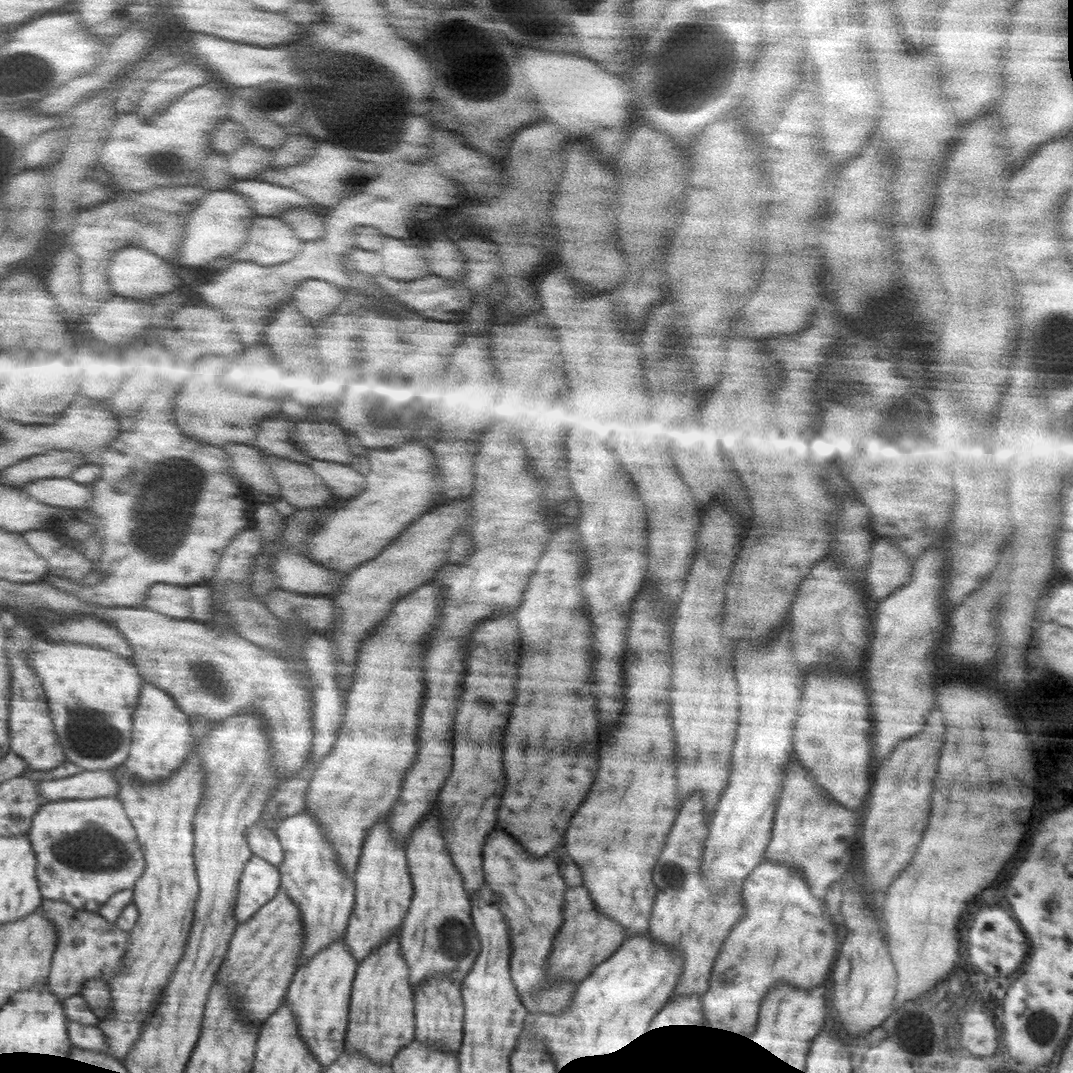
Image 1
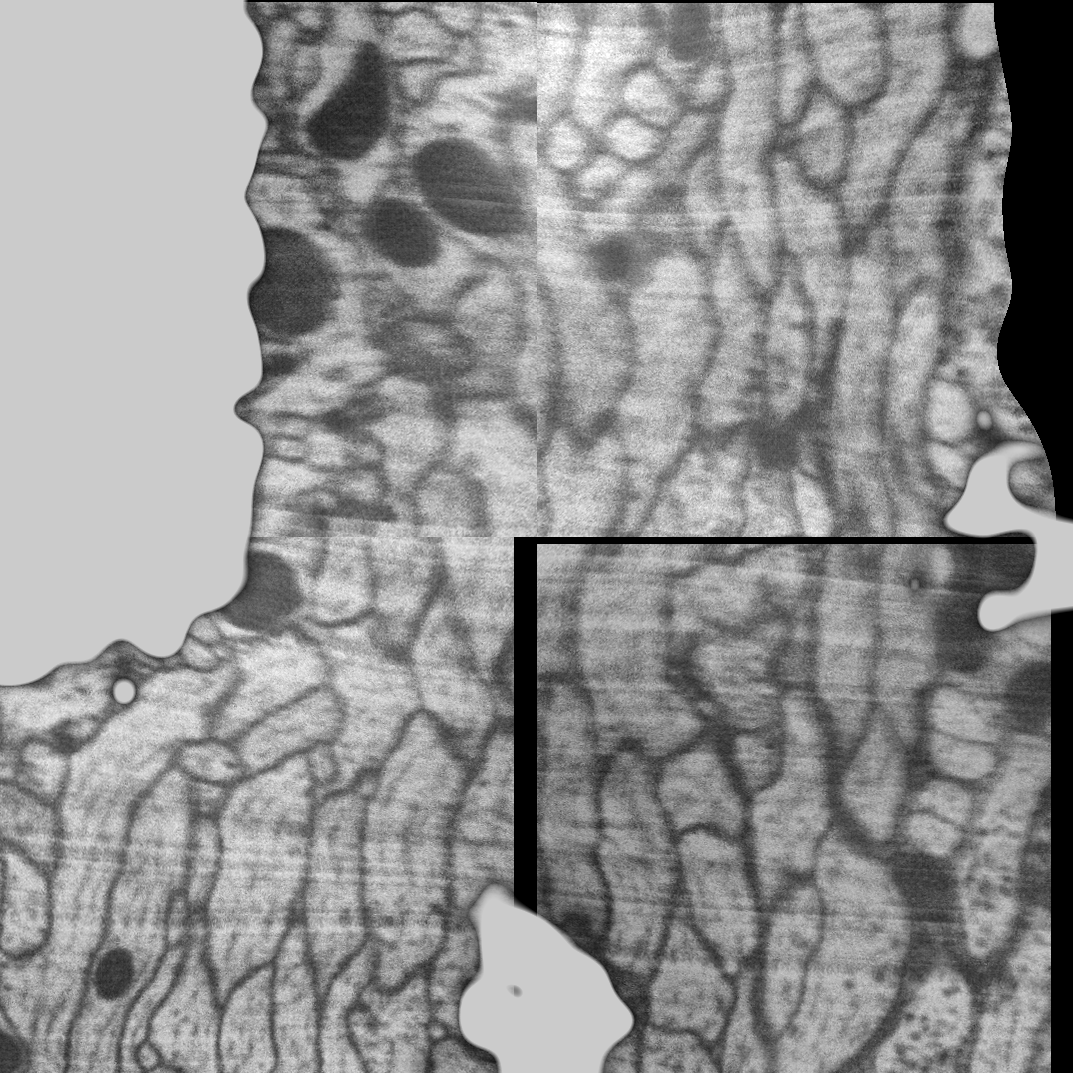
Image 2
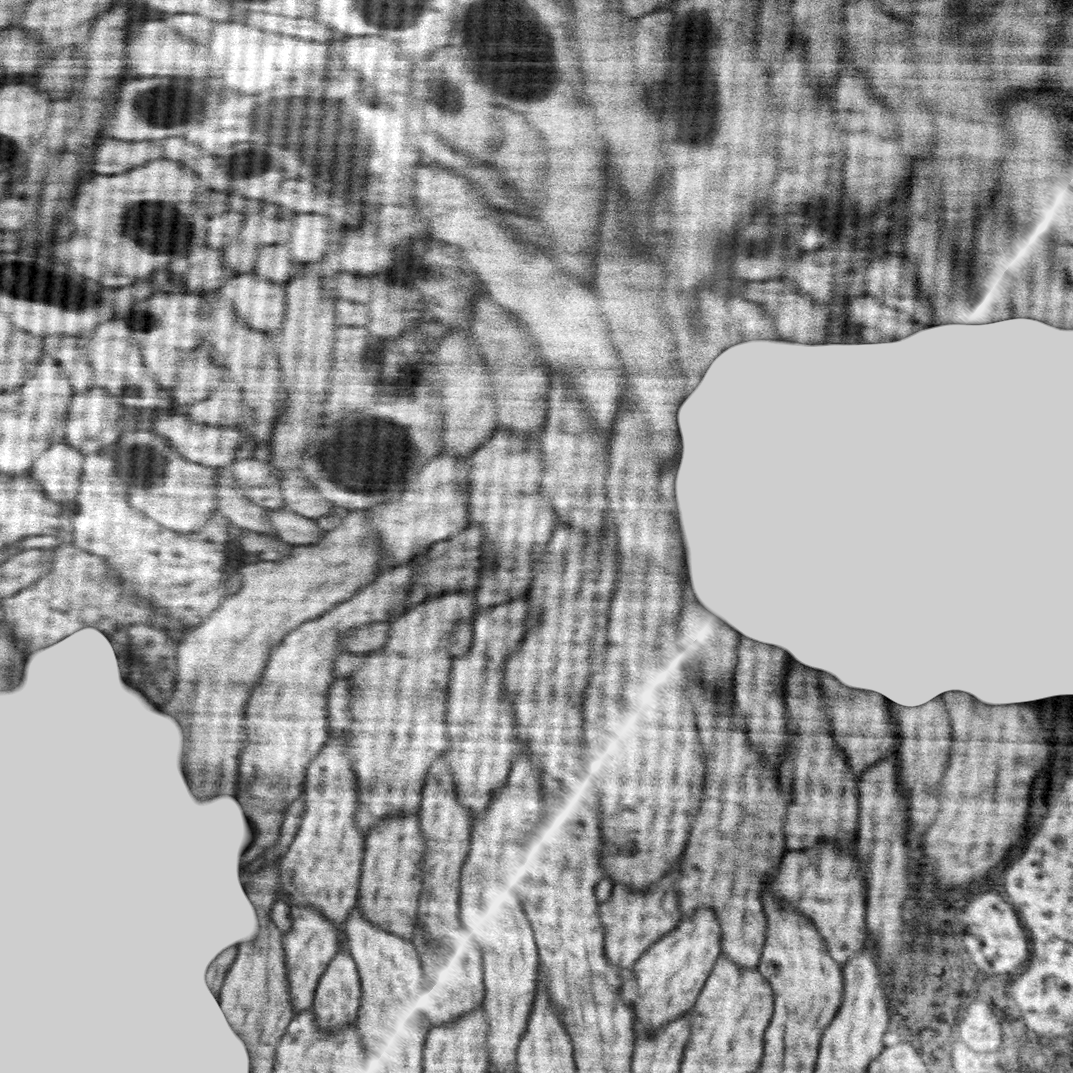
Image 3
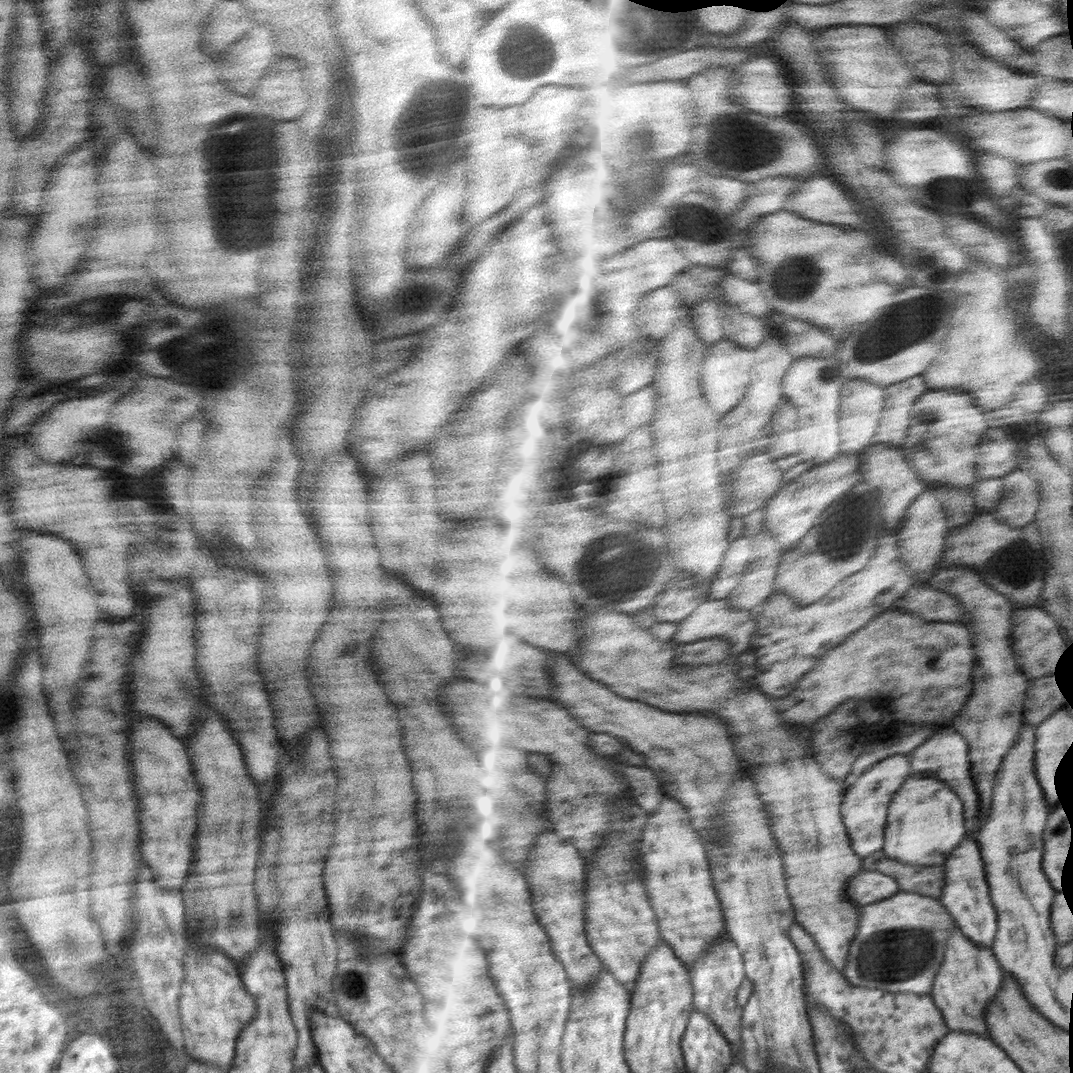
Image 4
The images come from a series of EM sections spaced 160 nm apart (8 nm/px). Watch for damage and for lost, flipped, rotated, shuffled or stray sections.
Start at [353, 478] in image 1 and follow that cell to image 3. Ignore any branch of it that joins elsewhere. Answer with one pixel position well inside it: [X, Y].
[291, 527]

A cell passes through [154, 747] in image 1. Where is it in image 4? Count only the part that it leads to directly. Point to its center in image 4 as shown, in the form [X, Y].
[863, 809]

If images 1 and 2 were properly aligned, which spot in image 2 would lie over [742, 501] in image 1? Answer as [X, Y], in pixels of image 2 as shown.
[595, 715]

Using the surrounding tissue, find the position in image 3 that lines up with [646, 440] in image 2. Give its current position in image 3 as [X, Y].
[698, 298]

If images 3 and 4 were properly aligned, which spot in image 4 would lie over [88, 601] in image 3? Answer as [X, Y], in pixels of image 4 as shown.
[899, 655]

